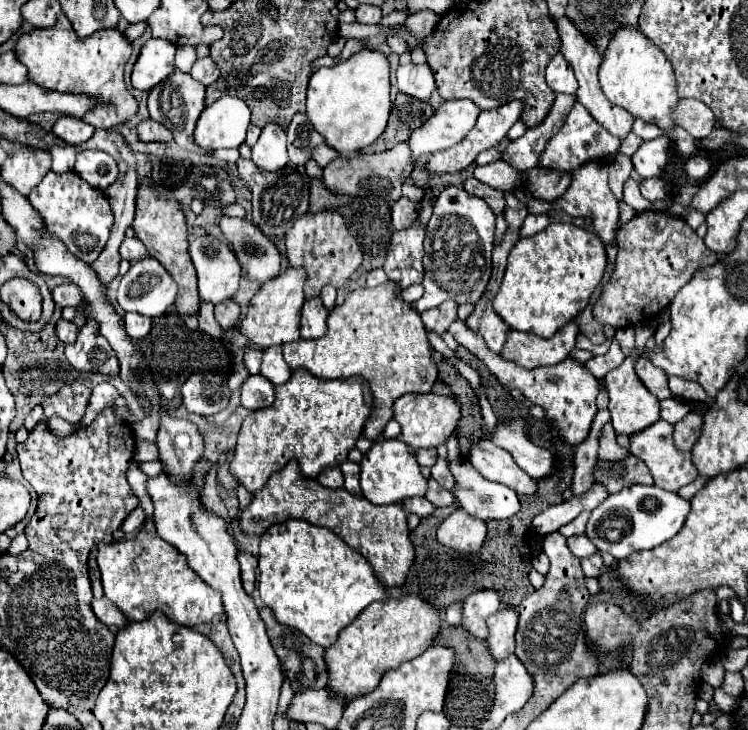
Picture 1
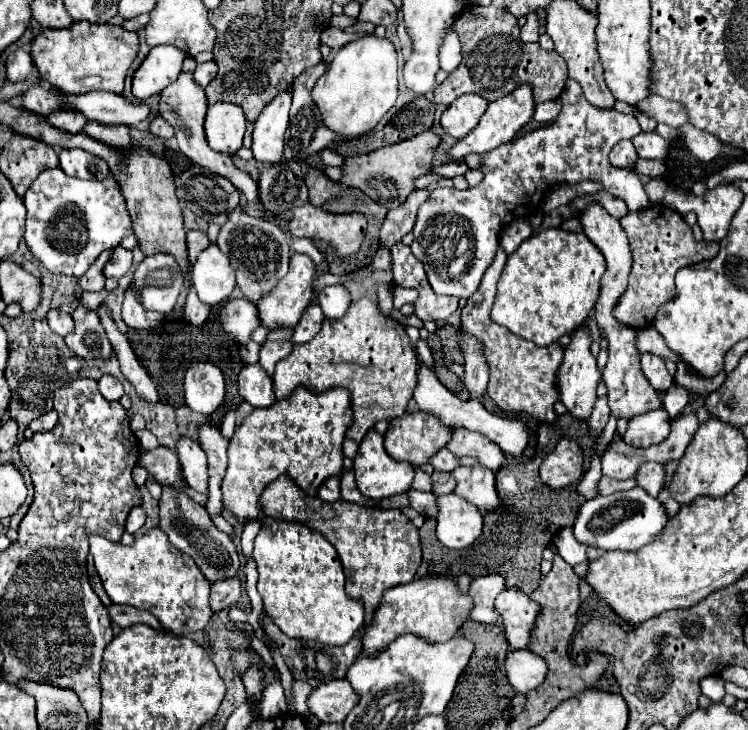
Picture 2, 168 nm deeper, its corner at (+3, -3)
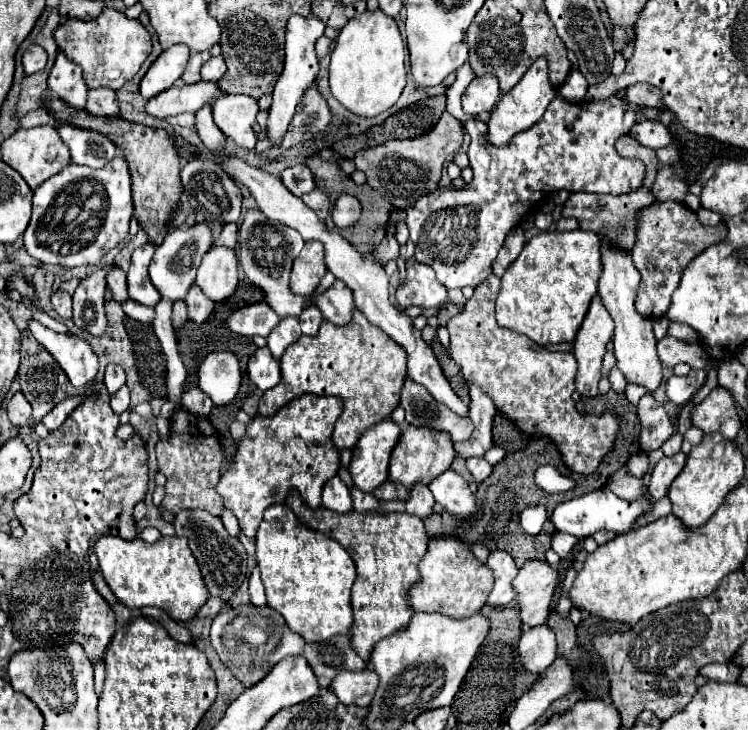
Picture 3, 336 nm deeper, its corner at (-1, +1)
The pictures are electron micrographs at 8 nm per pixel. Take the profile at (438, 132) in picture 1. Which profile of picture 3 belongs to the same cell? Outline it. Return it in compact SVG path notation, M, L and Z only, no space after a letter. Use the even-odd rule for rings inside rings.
M485 76L485 78L475 78L467 90L463 92L463 98L461 98L461 104L463 104L463 110L471 116L479 116L483 112L489 112L497 100L499 100L501 92L499 92L499 82L491 76Z

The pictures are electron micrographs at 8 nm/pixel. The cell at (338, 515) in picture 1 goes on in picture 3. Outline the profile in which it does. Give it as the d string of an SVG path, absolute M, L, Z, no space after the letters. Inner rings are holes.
M291 490L285 498L285 504L311 526L311 530L323 532L337 540L353 558L357 568L357 578L351 592L351 606L355 624L351 626L351 646L355 652L367 662L371 648L405 628L409 618L413 616L411 608L407 608L407 590L415 582L419 582L417 564L427 552L427 534L423 528L423 520L411 514L379 514L379 512L347 512L345 524L341 524L343 514L329 512L327 508L309 508L297 490Z

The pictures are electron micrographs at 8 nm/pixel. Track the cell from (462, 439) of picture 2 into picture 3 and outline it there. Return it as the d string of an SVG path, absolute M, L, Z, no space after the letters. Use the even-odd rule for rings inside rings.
M409 378L401 392L401 406L405 408L407 424L445 430L453 436L453 442L469 440L469 434L473 432L473 422L469 418L455 416L449 408L443 408L443 404L435 404L435 400L427 396L425 388L419 388L419 384Z

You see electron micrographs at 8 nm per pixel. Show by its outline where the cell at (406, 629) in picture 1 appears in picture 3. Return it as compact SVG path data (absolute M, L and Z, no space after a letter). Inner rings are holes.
M431 540L429 552L419 562L419 582L409 588L409 608L413 612L437 612L455 620L477 614L491 592L491 570L481 564L471 548L459 540Z

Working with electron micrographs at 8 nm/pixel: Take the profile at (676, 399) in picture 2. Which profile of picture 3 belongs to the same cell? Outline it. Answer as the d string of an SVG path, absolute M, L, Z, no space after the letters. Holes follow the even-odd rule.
M691 370L683 378L671 376L665 386L669 402L673 402L675 406L683 406L703 386L703 382L705 382L705 370Z

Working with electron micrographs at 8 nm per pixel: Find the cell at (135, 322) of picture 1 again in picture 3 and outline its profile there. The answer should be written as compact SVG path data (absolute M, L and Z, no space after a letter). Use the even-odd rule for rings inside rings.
M153 244L137 248L133 252L131 268L127 272L127 292L129 292L129 298L133 298L135 302L139 302L143 306L149 306L149 308L155 308L157 302L161 300L159 292L153 288L153 284L149 282L149 274L147 274L147 266L151 262L153 252L155 252Z

